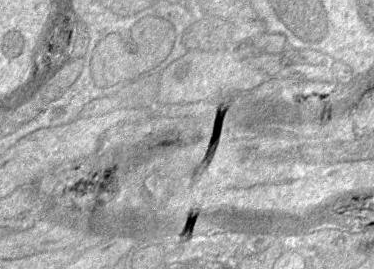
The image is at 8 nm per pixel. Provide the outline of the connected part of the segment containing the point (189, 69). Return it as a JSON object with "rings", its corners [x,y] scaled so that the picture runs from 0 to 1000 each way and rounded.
{"rings":[[[612,182],[503,186],[428,275],[417,387],[521,383],[578,364],[602,342],[671,335],[711,290],[741,283],[751,253],[754,204],[690,197],[671,219],[644,219]]]}

